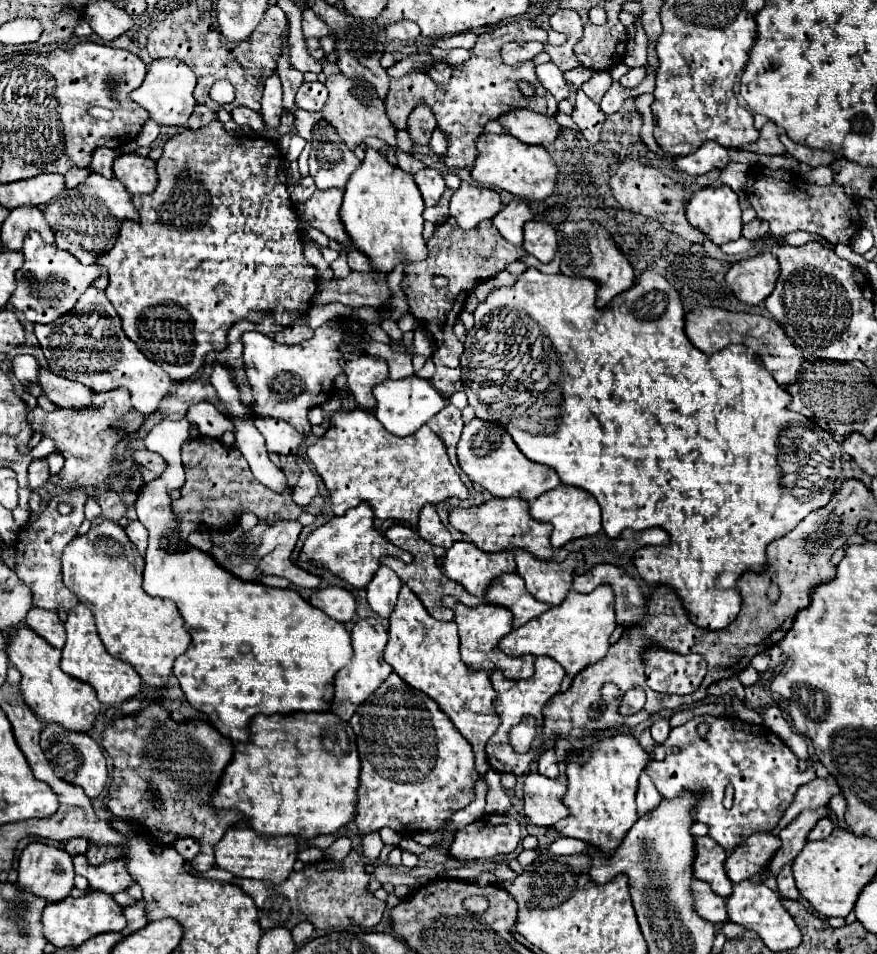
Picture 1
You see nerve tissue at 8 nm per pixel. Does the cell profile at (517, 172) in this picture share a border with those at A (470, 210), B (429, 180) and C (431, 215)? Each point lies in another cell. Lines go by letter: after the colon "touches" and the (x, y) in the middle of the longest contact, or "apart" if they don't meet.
A: touches (489, 187)
B: apart
C: apart

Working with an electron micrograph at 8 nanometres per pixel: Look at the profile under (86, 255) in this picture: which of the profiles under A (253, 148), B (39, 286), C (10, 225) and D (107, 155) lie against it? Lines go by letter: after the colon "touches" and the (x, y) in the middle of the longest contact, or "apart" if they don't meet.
A: touches (120, 227)
B: touches (73, 255)
C: touches (50, 226)
D: touches (102, 175)

